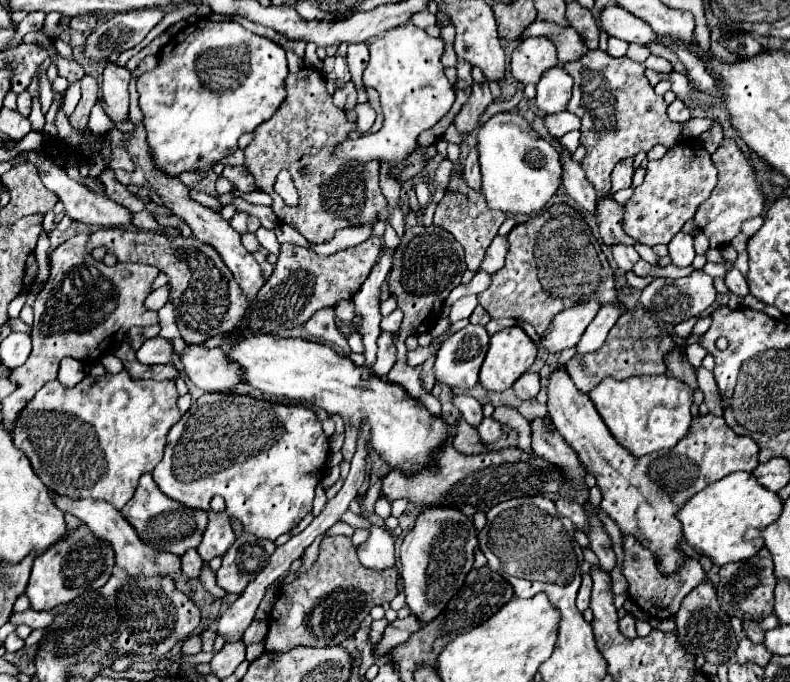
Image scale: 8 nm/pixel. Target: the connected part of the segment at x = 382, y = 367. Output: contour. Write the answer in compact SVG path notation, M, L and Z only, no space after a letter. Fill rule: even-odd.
M382 332L378 338L378 356L374 362L374 374L380 378L386 378L386 374L390 372L390 368L396 362L396 348L392 342L392 336L388 332Z

